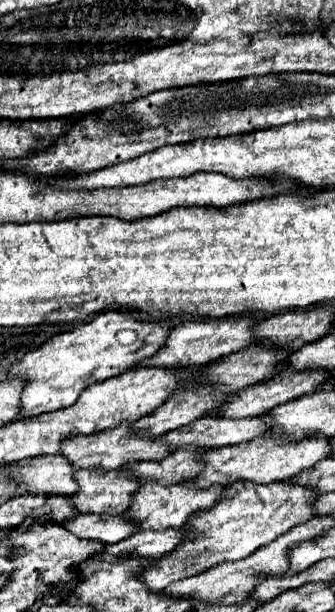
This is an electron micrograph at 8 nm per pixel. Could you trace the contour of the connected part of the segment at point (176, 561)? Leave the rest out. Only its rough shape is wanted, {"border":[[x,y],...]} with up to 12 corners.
{"border":[[237,482],[137,576],[151,592],[313,518],[317,492]]}

